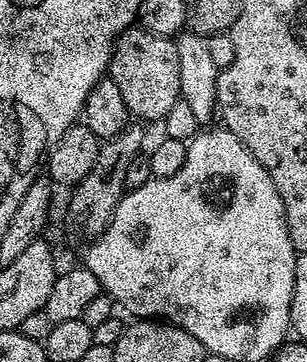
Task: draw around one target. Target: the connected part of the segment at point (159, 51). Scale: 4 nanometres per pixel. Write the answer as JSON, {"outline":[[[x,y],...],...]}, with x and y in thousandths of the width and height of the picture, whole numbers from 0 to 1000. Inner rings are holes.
{"outline":[[[459,80],[407,86],[371,124],[352,213],[378,224],[404,268],[404,290],[417,290],[440,331],[537,331],[547,301],[560,301],[560,290],[573,290],[573,279],[593,268],[580,122],[567,108],[508,102]]]}

